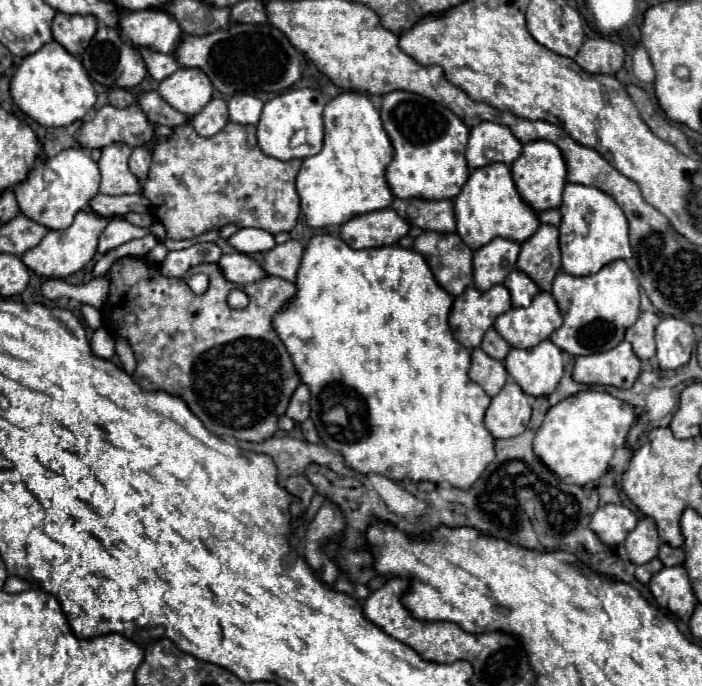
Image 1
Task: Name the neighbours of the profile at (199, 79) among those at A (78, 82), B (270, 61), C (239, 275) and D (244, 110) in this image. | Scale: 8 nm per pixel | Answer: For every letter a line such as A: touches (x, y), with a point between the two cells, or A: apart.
A: apart
B: touches (202, 71)
C: apart
D: apart

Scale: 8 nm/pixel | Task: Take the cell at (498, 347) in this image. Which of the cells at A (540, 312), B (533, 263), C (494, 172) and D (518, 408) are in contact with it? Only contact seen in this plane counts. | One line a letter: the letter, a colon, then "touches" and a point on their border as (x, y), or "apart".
A: touches (502, 337)
B: apart
C: apart
D: apart

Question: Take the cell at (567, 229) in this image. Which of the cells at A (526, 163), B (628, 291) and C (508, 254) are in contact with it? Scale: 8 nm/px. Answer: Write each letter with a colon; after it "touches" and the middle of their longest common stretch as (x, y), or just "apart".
A: touches (561, 195)
B: touches (592, 273)
C: apart

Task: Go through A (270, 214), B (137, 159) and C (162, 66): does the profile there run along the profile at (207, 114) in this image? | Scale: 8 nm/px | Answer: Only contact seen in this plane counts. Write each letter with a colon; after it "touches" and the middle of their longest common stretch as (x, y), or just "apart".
A: touches (206, 137)
B: apart
C: apart

